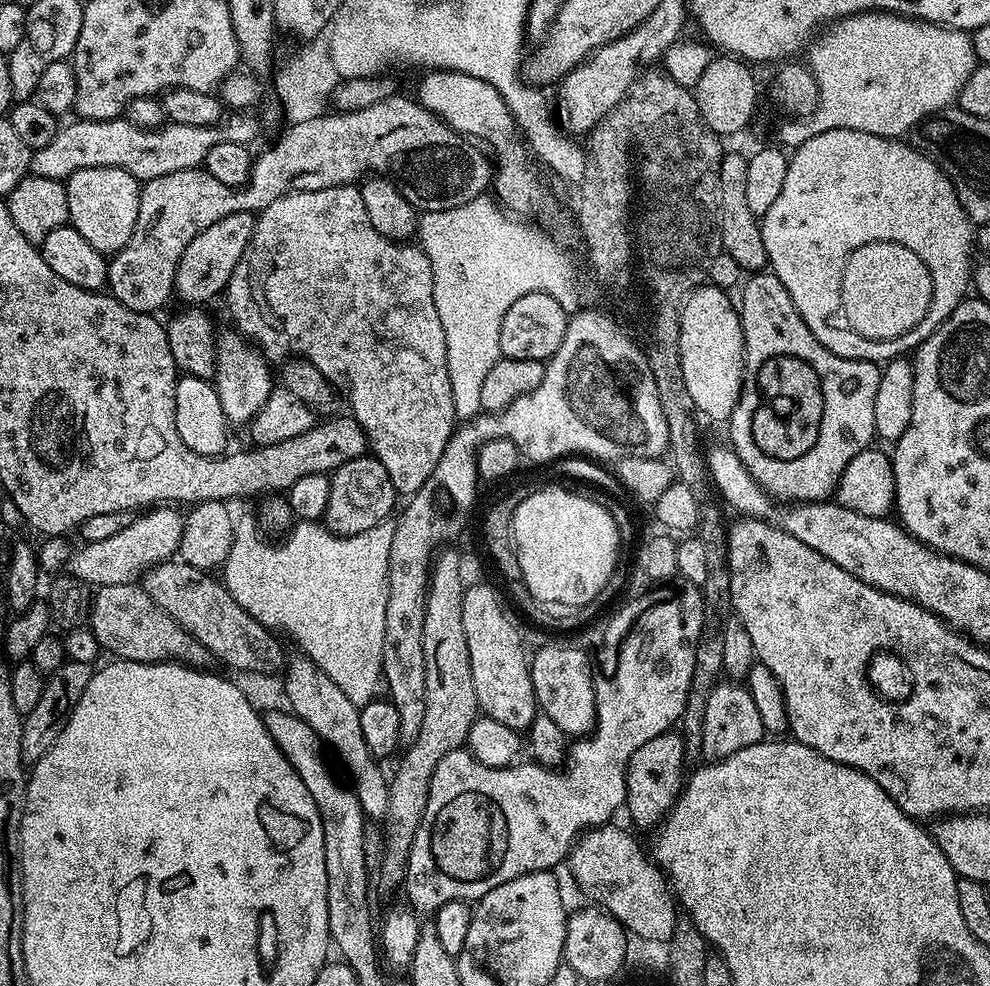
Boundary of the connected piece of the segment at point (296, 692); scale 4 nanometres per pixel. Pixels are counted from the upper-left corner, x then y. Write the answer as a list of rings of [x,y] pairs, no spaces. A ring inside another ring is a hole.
[[[303,654],[287,661],[282,672],[287,697],[292,707],[291,713],[302,719],[325,745],[336,752],[345,770],[348,772],[350,784],[357,795],[364,811],[365,817],[372,820],[383,819],[387,815],[389,792],[386,774],[384,776],[378,766],[377,757],[372,755],[366,740],[362,735],[362,722],[360,721],[360,708],[346,694],[342,694],[339,686],[326,678],[322,670],[313,660]]]

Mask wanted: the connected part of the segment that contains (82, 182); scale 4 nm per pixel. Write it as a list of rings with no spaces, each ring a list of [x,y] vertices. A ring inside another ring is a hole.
[[[87,168],[78,170],[73,176],[68,177],[66,181],[68,190],[68,201],[70,210],[68,218],[70,227],[78,230],[94,250],[105,254],[115,254],[130,242],[130,234],[134,234],[134,222],[138,222],[138,202],[140,201],[141,181],[136,180],[126,170],[121,168]]]

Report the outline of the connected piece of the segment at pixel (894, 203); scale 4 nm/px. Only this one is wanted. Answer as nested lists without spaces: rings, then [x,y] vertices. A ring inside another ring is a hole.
[[[845,128],[814,134],[814,138],[802,142],[802,146],[791,153],[786,178],[782,181],[782,194],[778,194],[774,206],[766,210],[760,220],[760,229],[770,271],[779,278],[782,286],[786,286],[802,322],[806,322],[810,334],[814,334],[814,338],[818,338],[818,342],[822,342],[830,354],[838,354],[842,358],[887,362],[907,353],[904,352],[907,348],[908,351],[915,350],[970,292],[974,271],[974,225],[968,219],[962,202],[958,202],[958,194],[946,174],[942,174],[940,167],[920,149],[900,138]],[[879,240],[898,242],[898,246],[914,250],[914,254],[922,258],[926,270],[930,270],[932,279],[932,301],[926,318],[922,318],[916,328],[909,330],[908,335],[893,340],[862,338],[862,334],[853,328],[839,323],[836,325],[832,321],[832,315],[840,312],[840,287],[845,260],[858,246]]]

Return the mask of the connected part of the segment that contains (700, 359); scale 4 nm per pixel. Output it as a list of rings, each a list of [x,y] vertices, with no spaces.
[[[705,282],[684,301],[680,309],[680,357],[682,378],[686,378],[686,390],[694,398],[694,406],[701,417],[727,422],[740,401],[744,385],[744,335],[737,305],[727,291]]]

